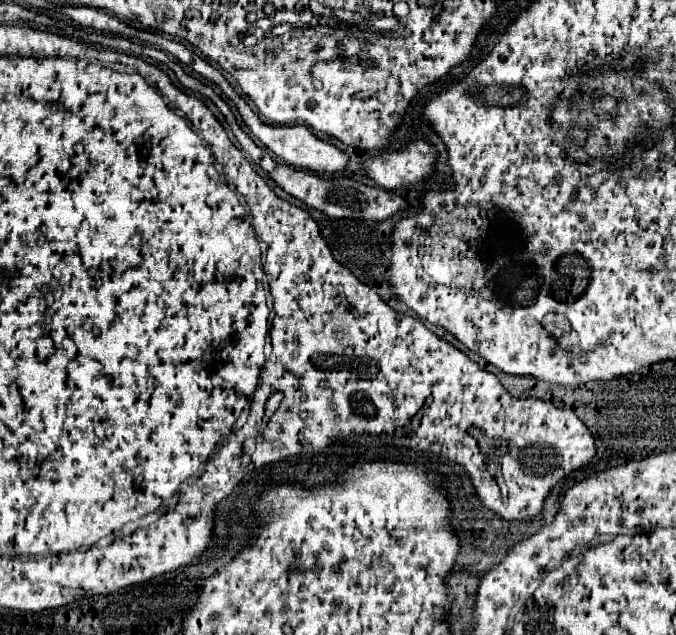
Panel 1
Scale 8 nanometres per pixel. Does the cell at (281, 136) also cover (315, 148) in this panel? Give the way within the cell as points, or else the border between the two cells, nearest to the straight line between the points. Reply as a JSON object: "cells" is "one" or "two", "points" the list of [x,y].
{"cells":"one","points":[[297,131]]}

